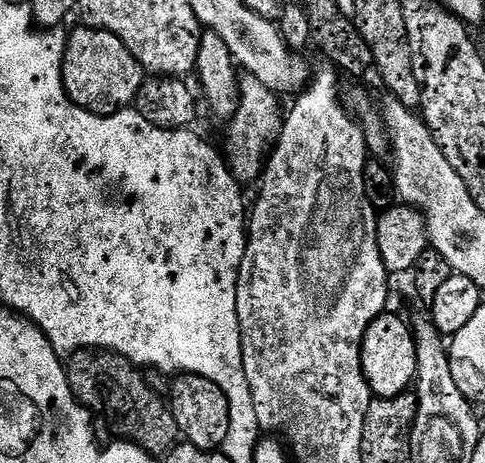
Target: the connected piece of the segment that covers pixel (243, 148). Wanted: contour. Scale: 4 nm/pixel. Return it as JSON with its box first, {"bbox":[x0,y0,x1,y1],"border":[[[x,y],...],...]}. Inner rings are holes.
{"bbox":[223,75,283,182],"border":[[[248,75],[240,78],[237,113],[228,122],[229,134],[225,137],[225,149],[223,148],[227,164],[238,182],[256,182],[262,176],[267,154],[281,135],[283,109],[281,113],[281,101],[277,97],[280,96],[274,90],[268,89],[259,79]]]}

